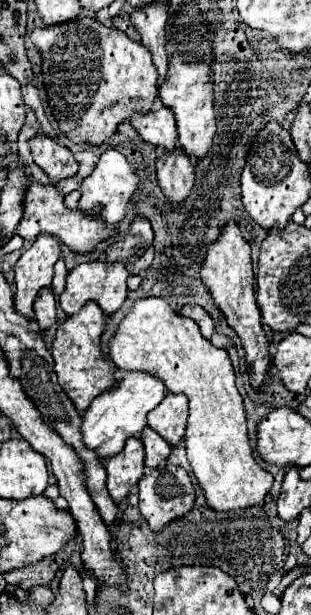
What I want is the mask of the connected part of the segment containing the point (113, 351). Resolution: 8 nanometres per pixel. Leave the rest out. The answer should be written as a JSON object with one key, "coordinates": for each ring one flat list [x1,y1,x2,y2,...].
{"coordinates":[[147,297,135,301,129,315,119,325,119,331,109,343,109,357,111,361,123,371,143,371,167,387,169,393,183,393,189,399,189,419,185,431,185,449,187,459,191,463,193,475,197,477,199,485,205,491,205,499,215,511,235,511,245,507,263,505,265,495,273,485,273,475,267,473,257,465,253,459,253,451,247,439,247,423,245,423,245,409,243,399,235,387,235,373,229,361,227,351,211,345,201,333,195,321,181,317,175,313,163,299]]}

